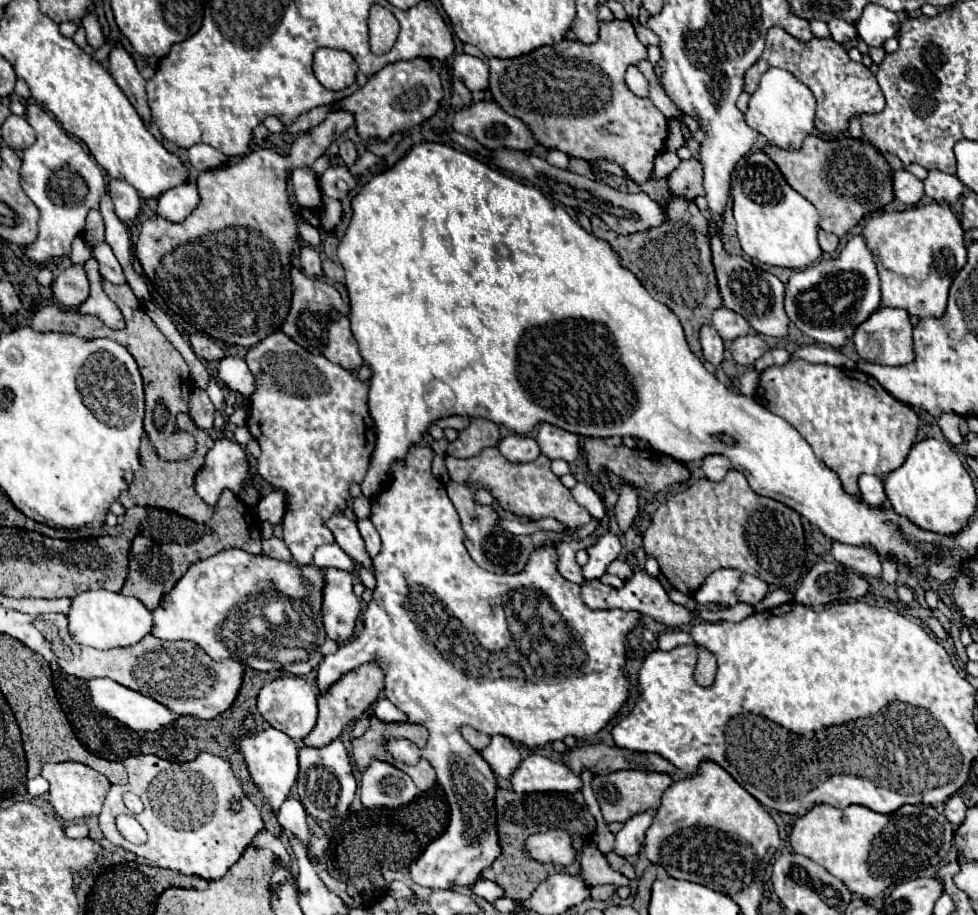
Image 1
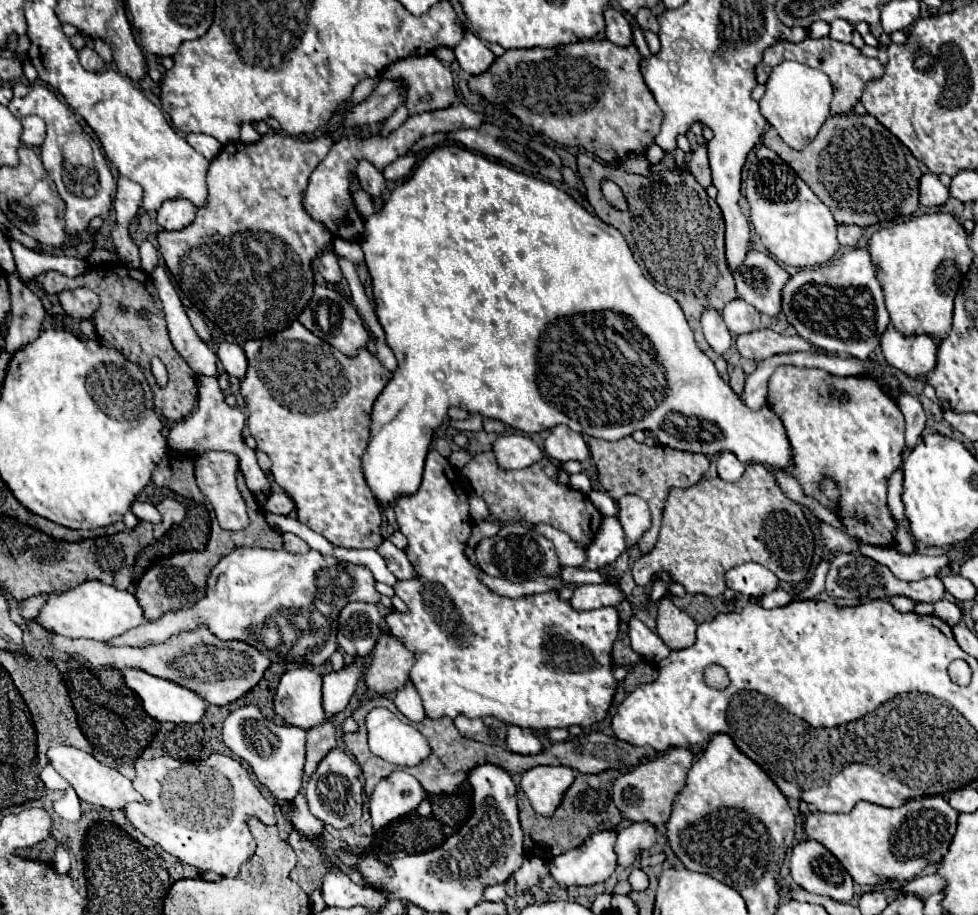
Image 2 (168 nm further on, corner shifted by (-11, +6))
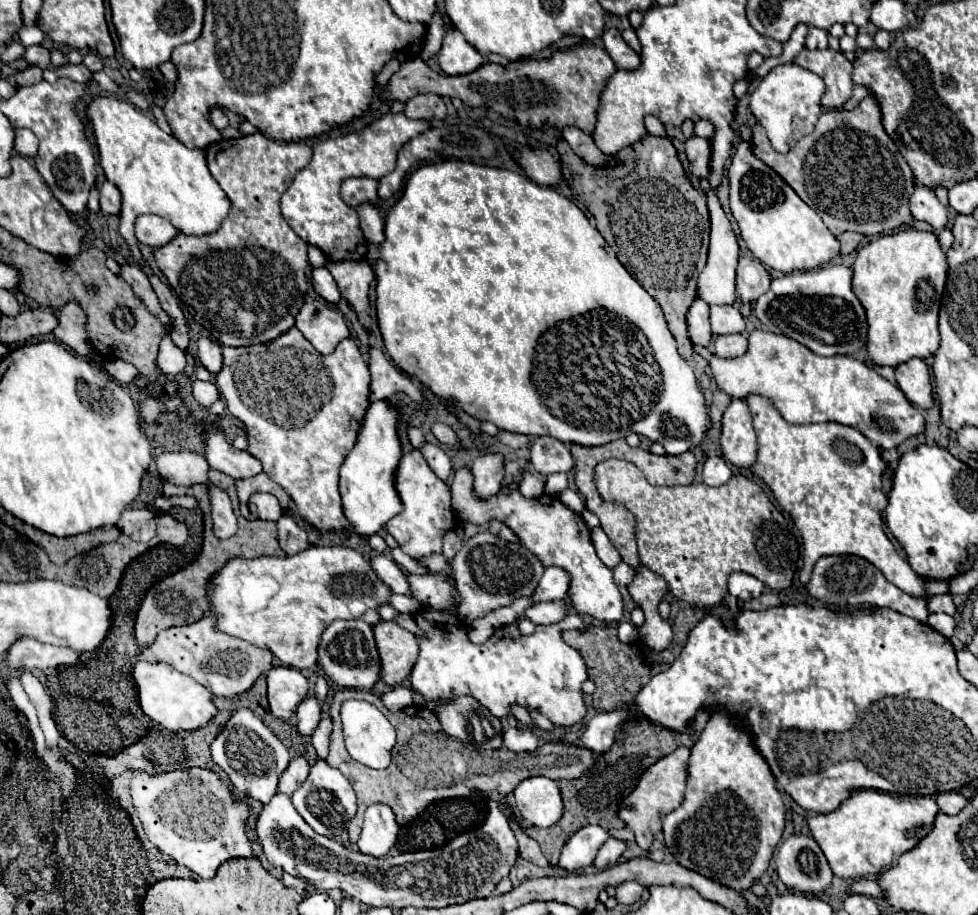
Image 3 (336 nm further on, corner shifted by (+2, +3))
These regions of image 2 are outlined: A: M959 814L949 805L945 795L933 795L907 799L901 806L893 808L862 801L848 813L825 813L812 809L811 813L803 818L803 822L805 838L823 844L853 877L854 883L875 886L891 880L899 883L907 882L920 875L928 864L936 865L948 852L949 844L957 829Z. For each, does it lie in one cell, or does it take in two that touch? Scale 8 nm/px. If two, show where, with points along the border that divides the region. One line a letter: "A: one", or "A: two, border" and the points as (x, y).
A: one

